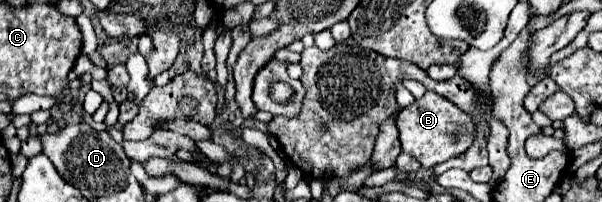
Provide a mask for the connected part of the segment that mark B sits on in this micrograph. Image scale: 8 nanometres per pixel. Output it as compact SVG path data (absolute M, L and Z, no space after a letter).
M426 91L422 99L404 107L396 119L396 127L400 131L402 151L416 157L424 169L432 169L436 163L444 163L464 153L472 145L476 131L474 119L466 111L432 91Z

